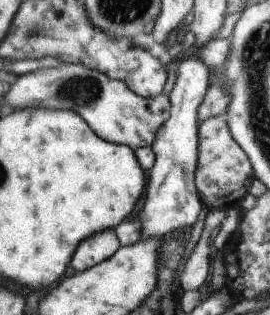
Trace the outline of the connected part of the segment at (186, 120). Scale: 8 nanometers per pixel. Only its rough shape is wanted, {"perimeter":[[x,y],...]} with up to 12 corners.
{"perimeter":[[179,64],[169,117],[150,145],[139,240],[186,233],[194,182],[197,110],[212,74]]}

